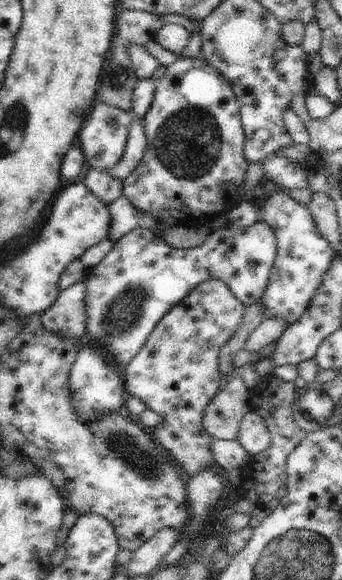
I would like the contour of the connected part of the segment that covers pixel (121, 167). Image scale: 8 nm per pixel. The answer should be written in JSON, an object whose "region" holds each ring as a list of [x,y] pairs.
{"region":[[[136,118],[133,123],[121,160],[107,171],[113,178],[120,181],[124,181],[133,172],[133,169],[136,169],[144,157],[146,149],[147,139],[144,133],[143,119]]]}

